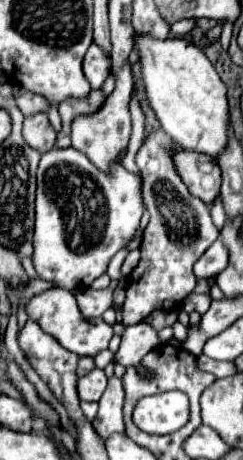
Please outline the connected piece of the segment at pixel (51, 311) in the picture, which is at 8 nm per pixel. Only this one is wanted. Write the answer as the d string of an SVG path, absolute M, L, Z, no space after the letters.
M54 287L54 289L48 289L48 291L42 291L38 295L32 295L26 303L24 303L24 309L26 309L26 315L28 319L36 319L36 323L42 327L44 333L52 335L62 347L66 347L68 351L76 353L76 355L90 355L94 357L98 351L102 349L108 349L108 343L114 335L112 327L108 323L104 323L102 317L96 317L96 319L86 319L82 317L82 313L78 311L78 305L76 305L76 299L74 299L74 293L72 291L64 291L60 287Z

